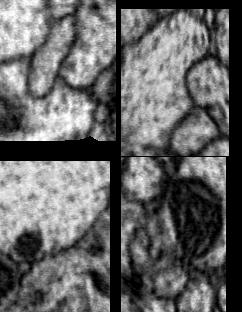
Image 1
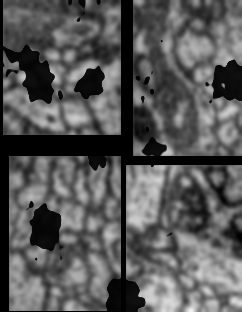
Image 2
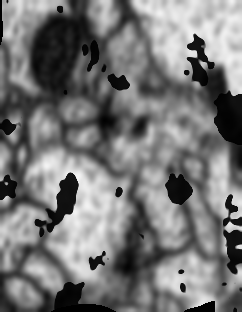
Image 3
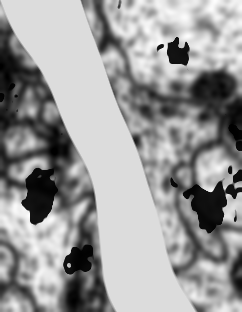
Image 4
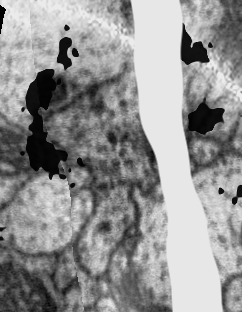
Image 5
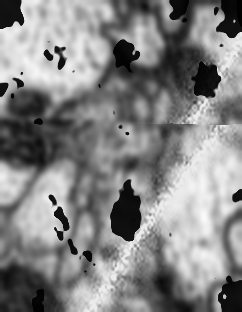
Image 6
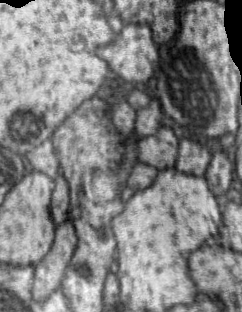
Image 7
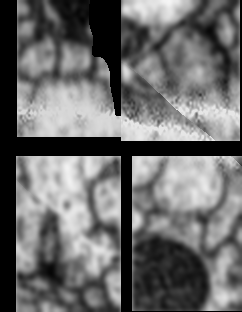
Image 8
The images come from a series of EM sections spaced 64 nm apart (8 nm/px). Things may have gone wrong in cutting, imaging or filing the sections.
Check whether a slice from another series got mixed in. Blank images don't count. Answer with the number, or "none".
2

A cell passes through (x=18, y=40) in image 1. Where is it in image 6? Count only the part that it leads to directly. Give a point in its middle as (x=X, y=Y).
(x=49, y=214)

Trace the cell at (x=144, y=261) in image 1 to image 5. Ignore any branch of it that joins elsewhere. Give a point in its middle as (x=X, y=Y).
(x=198, y=85)

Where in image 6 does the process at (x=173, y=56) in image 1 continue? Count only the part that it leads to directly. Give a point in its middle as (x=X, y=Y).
(x=203, y=193)

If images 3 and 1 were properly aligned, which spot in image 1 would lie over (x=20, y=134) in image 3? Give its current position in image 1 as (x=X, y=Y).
(x=220, y=302)

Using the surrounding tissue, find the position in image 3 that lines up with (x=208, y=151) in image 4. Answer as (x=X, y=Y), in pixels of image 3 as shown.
(x=216, y=143)

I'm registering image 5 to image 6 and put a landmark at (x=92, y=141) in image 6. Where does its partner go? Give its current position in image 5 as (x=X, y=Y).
(x=84, y=115)

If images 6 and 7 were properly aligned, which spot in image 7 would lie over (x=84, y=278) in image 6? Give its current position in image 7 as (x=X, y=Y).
(x=55, y=296)

